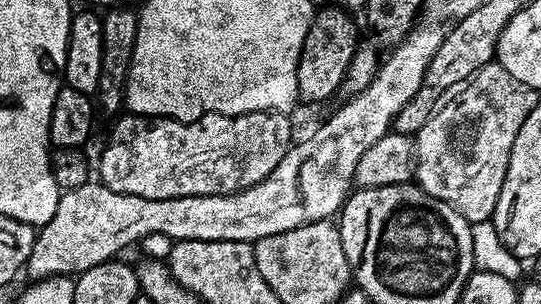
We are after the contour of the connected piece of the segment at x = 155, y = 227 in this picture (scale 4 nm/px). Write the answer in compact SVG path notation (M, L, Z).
M423 22L412 28L403 40L394 45L392 52L395 53L382 61L382 70L376 71L369 86L347 98L351 100L345 101L312 136L305 137L300 144L299 141L292 143L285 158L281 158L277 164L277 170L273 170L273 174L266 176L257 186L233 194L189 198L137 198L133 194L109 190L109 186L101 182L88 182L63 192L57 202L57 214L53 214L53 218L49 218L49 222L38 229L35 245L25 265L26 275L31 275L32 281L44 280L47 276L74 277L101 262L118 257L122 248L130 244L138 245L149 234L165 234L173 242L200 240L251 244L261 238L269 238L269 234L285 234L285 230L297 230L297 226L331 220L353 191L357 164L361 162L365 150L369 150L373 142L392 131L397 114L401 114L413 94L421 90L425 70L429 70L429 62L433 62L433 54L437 54L444 35L444 25L439 22Z

